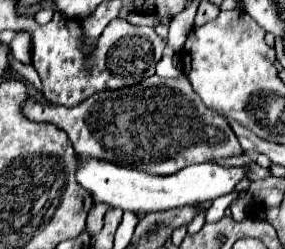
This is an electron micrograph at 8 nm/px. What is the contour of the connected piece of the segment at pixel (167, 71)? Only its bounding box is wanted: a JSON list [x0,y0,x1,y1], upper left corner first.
[156,55,182,78]

